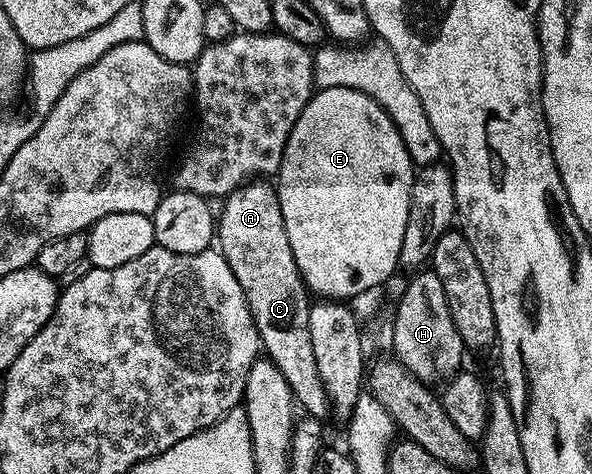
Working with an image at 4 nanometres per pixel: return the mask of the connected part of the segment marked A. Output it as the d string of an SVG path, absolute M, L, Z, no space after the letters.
M252 182L242 192L226 197L225 211L220 211L217 222L219 251L243 291L263 288L263 284L271 284L271 280L303 280L289 246L289 234L285 234L285 218L281 218L278 191L263 184L266 183Z

